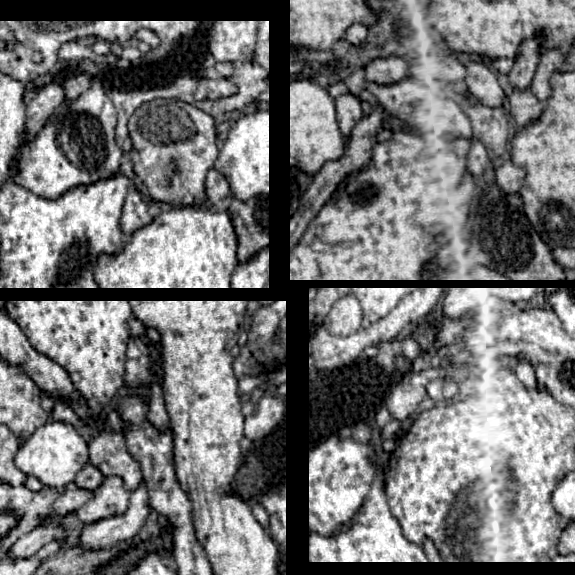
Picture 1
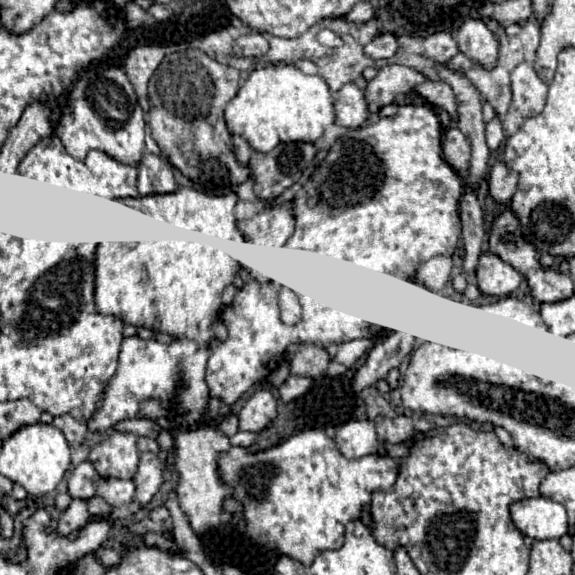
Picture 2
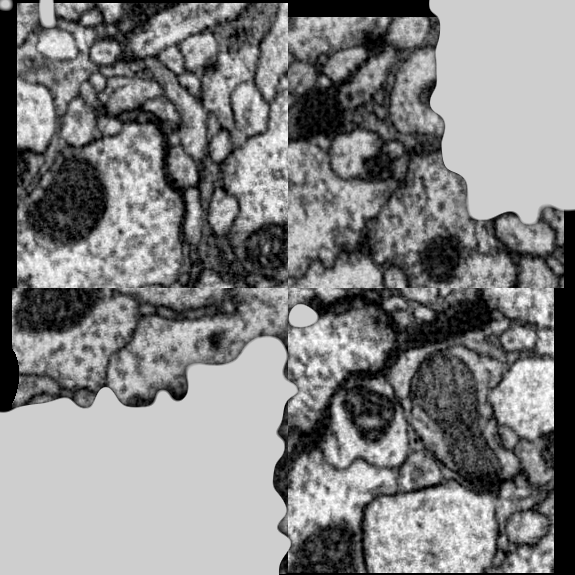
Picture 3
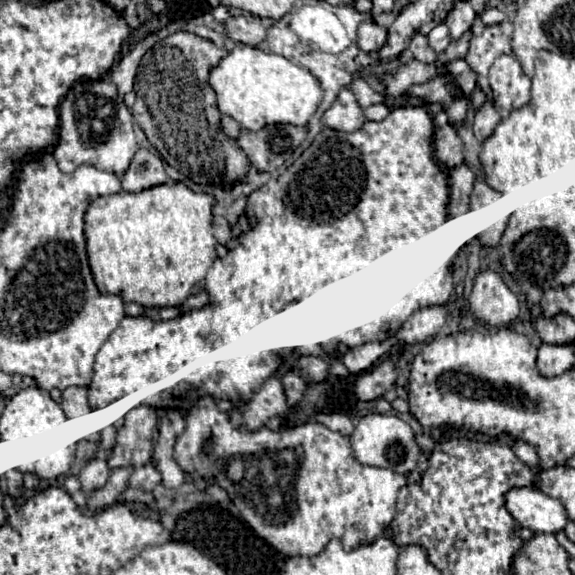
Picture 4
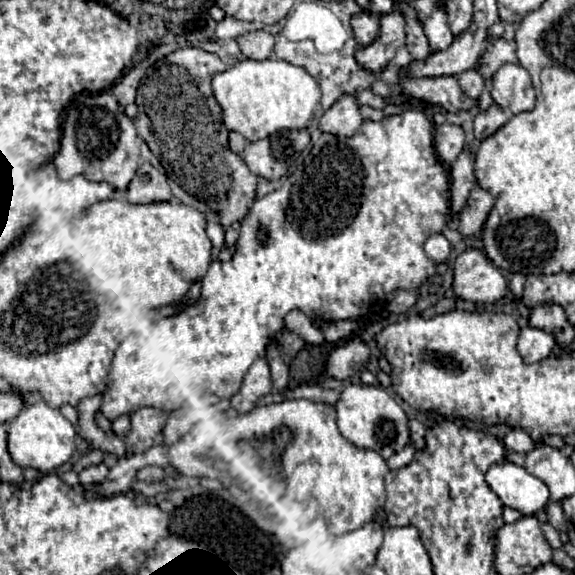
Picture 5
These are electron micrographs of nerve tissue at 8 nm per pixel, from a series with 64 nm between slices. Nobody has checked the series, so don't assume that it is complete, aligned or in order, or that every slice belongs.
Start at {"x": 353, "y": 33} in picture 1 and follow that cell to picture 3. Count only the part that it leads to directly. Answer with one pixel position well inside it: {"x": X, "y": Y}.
{"x": 93, "y": 19}

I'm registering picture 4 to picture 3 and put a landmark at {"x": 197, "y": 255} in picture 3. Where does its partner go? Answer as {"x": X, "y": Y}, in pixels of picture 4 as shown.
{"x": 473, "y": 262}

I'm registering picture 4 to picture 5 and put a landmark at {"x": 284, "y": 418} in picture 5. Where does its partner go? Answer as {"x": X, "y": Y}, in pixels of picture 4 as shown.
{"x": 298, "y": 439}

